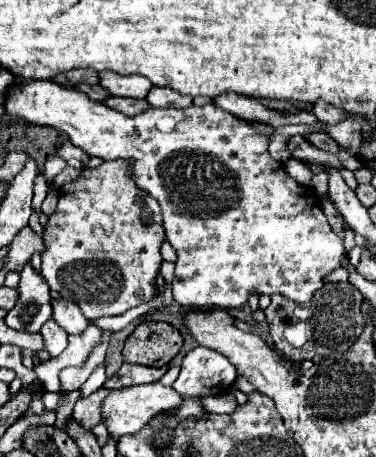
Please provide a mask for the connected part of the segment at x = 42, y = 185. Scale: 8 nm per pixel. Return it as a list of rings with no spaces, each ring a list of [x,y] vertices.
[[[40,172],[40,176],[36,178],[34,200],[32,200],[32,208],[34,208],[34,210],[40,210],[40,206],[42,206],[44,198],[46,198],[46,194],[48,194],[48,188],[50,188],[50,184],[48,184],[48,178],[44,176],[44,172]]]

